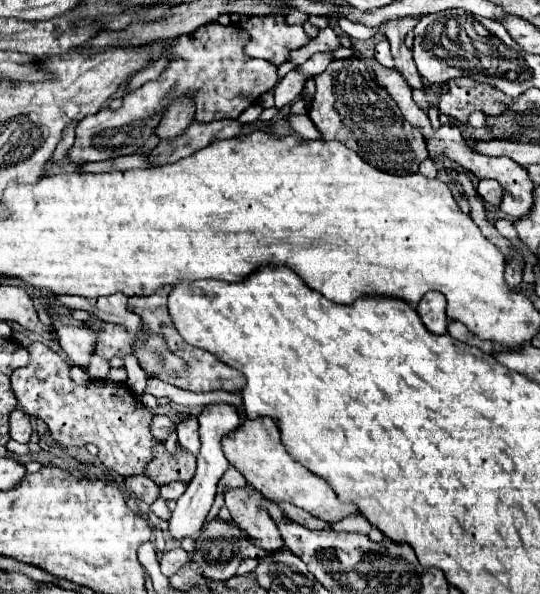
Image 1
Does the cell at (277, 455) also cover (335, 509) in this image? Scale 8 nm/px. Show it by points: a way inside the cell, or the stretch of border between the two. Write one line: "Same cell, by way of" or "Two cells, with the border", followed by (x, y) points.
Same cell, by way of (304, 484)

